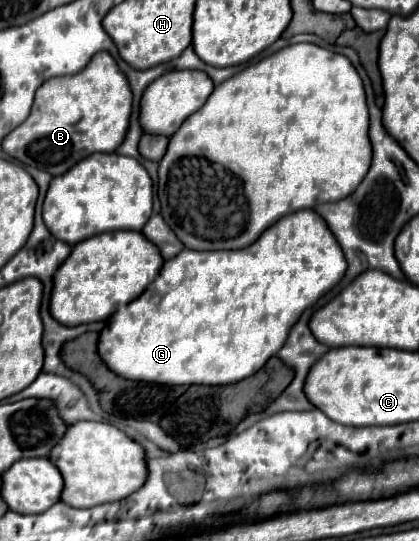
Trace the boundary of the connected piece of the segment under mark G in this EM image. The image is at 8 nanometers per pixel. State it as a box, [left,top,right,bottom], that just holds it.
[99,209,347,385]

